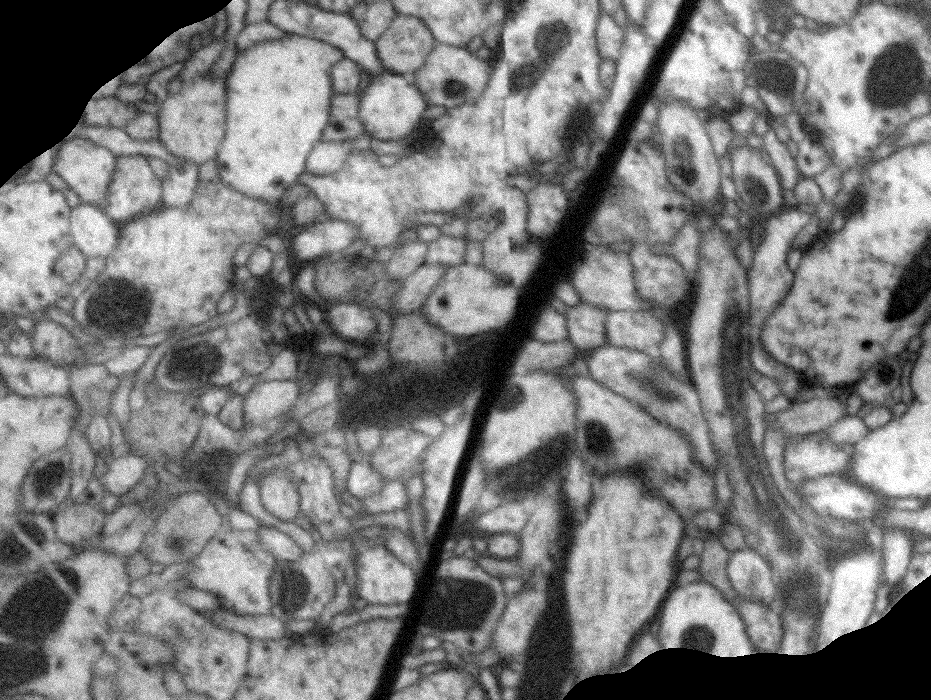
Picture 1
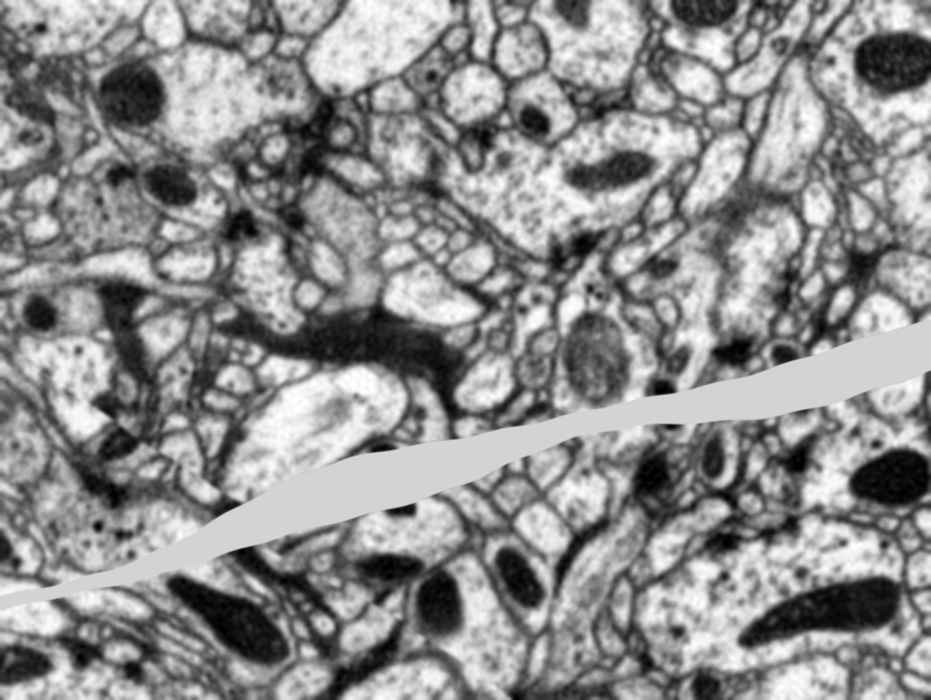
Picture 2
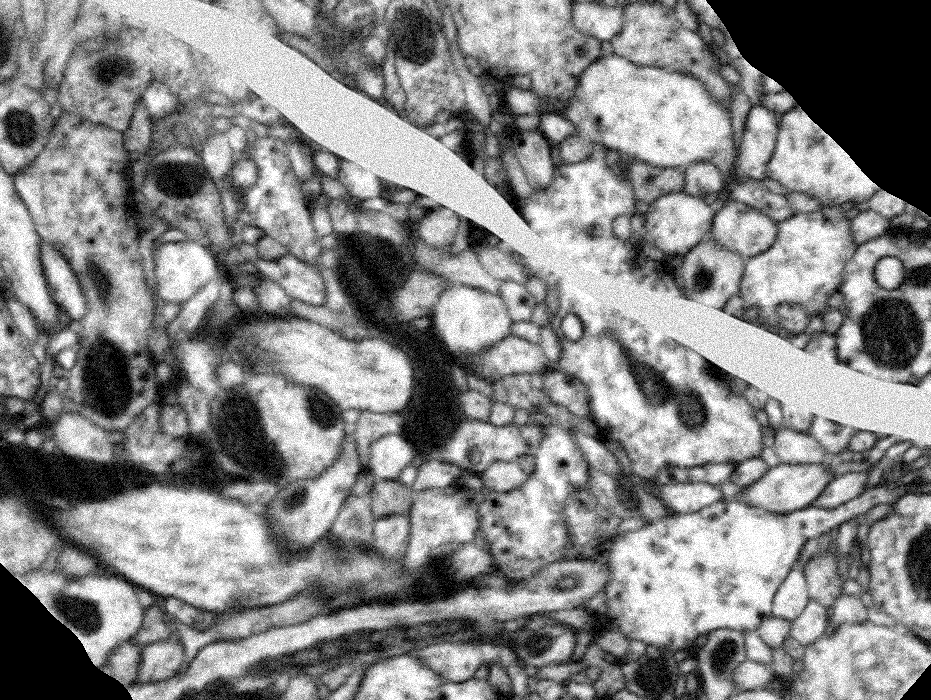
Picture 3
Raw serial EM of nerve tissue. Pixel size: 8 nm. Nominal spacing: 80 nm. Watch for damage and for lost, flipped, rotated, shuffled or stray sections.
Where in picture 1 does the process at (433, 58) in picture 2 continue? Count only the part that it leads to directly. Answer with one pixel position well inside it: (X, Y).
(346, 124)

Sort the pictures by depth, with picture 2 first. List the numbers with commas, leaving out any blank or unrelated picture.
2, 1, 3

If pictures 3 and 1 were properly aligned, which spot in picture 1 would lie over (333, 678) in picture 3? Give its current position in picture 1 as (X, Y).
(763, 393)

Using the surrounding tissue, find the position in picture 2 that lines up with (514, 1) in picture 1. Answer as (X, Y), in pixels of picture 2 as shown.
(608, 108)

